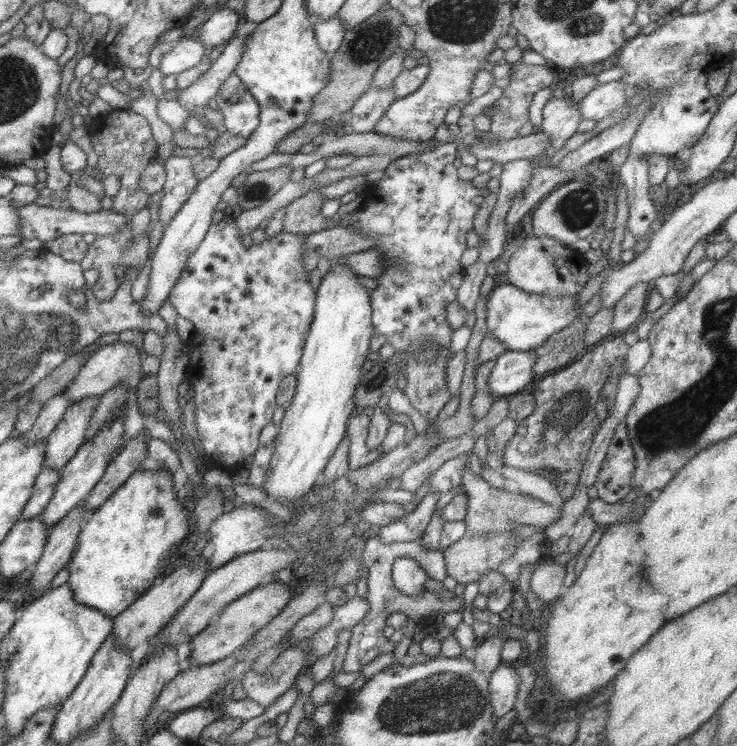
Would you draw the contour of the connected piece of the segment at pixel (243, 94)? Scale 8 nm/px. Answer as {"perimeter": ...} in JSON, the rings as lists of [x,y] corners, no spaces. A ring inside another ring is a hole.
{"perimeter":[[[229,73],[212,102],[223,115],[225,132],[247,139],[257,128],[259,106],[236,74]]]}

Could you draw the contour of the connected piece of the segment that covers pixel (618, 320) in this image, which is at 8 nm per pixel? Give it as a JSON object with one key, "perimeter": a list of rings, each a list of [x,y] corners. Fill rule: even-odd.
{"perimeter":[[[651,282],[635,283],[614,303],[611,332],[607,336],[627,333],[640,322],[645,314],[645,304],[651,288]]]}

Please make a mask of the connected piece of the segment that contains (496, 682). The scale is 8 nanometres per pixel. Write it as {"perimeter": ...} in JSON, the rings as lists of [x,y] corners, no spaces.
{"perimeter":[[[501,662],[489,678],[489,705],[495,720],[513,709],[515,697],[519,694],[519,676],[515,674],[514,662]]]}

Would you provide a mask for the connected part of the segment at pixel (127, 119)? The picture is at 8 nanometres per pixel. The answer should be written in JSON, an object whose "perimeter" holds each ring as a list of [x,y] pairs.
{"perimeter":[[[107,109],[103,115],[93,118],[92,124],[87,126],[86,130],[91,139],[91,147],[99,158],[97,169],[102,173],[100,176],[90,178],[101,182],[109,175],[117,175],[120,189],[111,197],[113,201],[111,209],[127,217],[133,216],[147,205],[149,197],[139,186],[139,175],[146,168],[148,161],[157,160],[157,145],[152,138],[147,120],[130,109],[116,111]]]}

